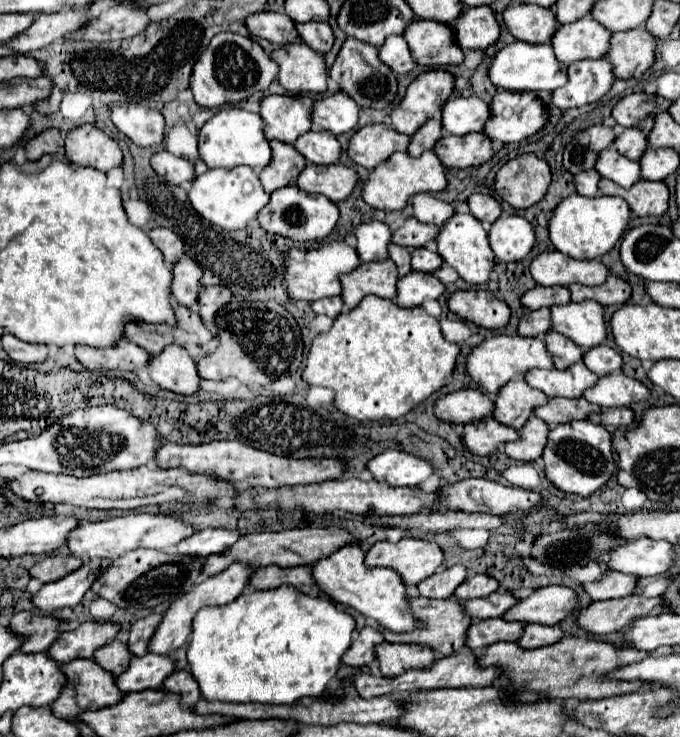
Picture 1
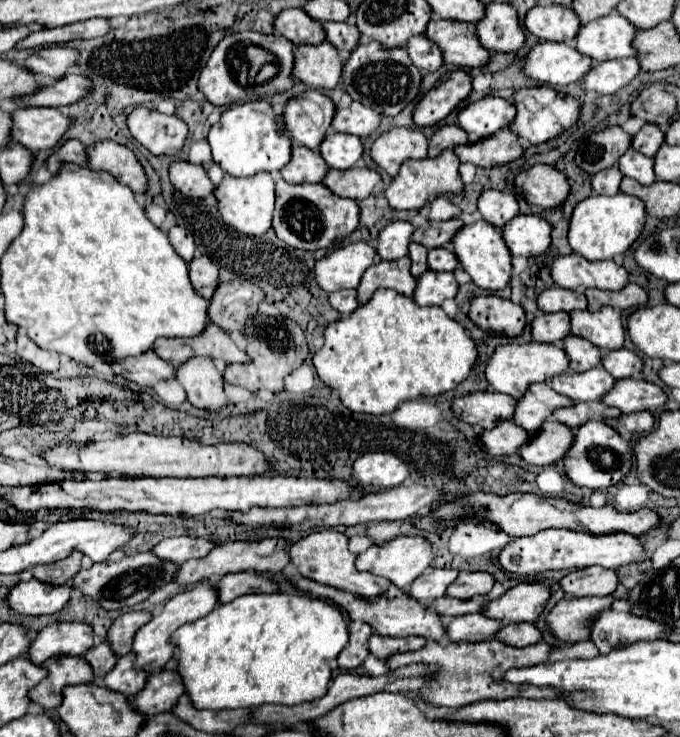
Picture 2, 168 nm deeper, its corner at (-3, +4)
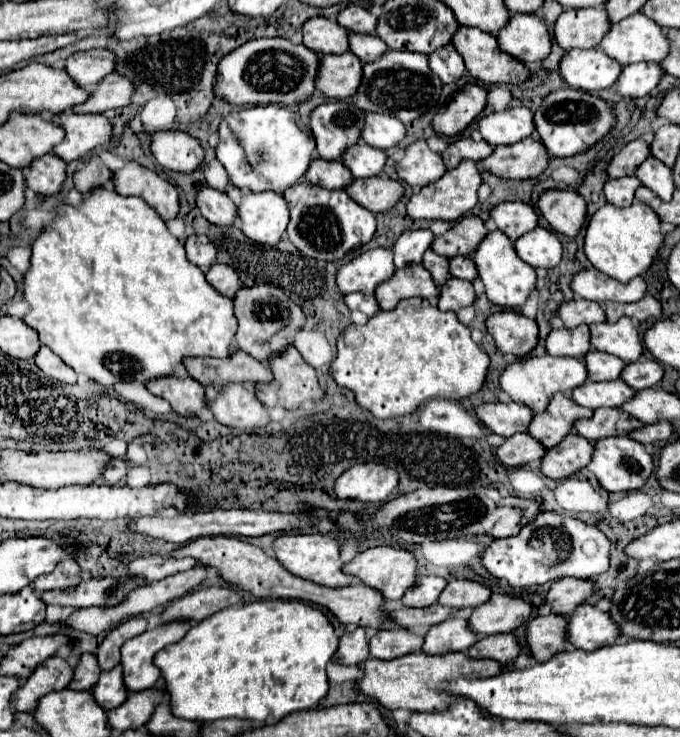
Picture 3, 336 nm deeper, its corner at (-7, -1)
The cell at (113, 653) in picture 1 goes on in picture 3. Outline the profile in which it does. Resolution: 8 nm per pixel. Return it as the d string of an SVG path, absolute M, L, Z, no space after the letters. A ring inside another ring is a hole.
M84 653L80 655L80 661L74 669L74 679L70 681L68 687L74 691L88 691L94 687L98 677L100 677L100 667L98 667L96 657L90 653Z

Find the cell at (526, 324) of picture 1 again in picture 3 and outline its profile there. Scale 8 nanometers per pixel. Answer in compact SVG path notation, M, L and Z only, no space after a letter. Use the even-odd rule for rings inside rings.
M580 325L576 329L554 329L546 339L546 349L552 357L584 357L590 345L590 327Z

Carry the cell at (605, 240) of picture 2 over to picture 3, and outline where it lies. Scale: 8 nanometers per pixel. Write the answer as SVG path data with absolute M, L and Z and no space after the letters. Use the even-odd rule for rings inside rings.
M634 201L630 207L614 207L606 203L600 207L586 229L586 257L588 261L608 277L614 277L620 283L630 281L632 277L644 275L654 257L658 255L658 249L662 247L664 233L660 229L660 219L648 205Z

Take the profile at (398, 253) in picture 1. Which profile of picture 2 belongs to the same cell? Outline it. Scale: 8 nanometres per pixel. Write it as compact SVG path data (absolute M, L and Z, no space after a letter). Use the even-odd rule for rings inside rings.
M412 242L412 244L408 246L408 258L412 260L410 272L412 272L414 276L418 276L418 274L422 274L422 272L428 270L428 266L426 266L426 254L428 254L428 250L426 250L424 246L416 244L416 242Z

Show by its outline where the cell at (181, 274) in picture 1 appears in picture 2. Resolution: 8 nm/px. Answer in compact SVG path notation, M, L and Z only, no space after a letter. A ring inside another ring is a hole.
M196 256L190 262L190 282L202 298L210 300L218 284L218 266L208 256Z

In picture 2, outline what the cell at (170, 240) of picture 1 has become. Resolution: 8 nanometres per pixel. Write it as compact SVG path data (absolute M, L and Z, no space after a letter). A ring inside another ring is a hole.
M174 226L174 228L168 232L168 240L170 240L172 248L182 256L182 260L184 260L184 262L190 262L190 260L194 258L196 244L194 244L192 234L190 234L186 228Z

